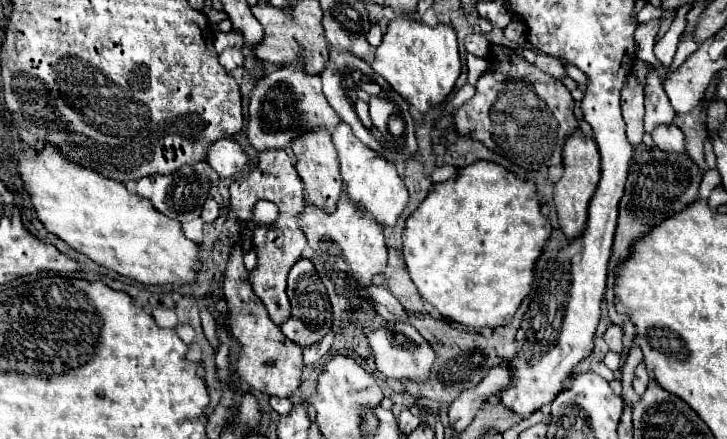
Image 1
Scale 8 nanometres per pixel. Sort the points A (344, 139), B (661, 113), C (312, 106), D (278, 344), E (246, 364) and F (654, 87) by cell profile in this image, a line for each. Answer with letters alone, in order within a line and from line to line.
A
B F
C
D E

